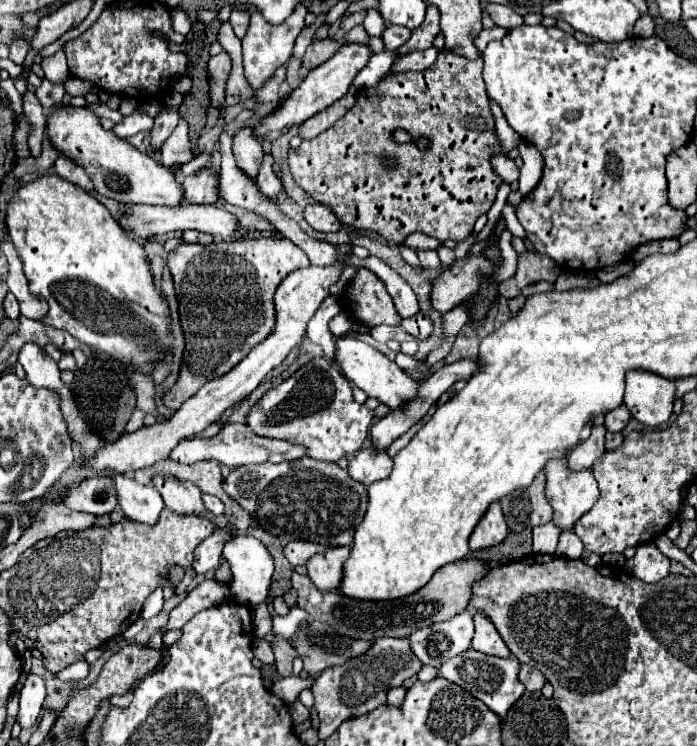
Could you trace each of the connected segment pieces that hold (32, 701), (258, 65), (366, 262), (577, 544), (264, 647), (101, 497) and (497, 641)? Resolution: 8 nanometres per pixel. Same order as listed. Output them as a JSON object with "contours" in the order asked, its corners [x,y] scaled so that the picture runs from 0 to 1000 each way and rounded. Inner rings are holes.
{"contours":[[[[42,873],[33,878],[33,897],[42,902],[36,921],[30,924],[27,932],[27,956],[24,956],[24,966],[30,972],[30,977],[44,977],[59,956],[62,948],[62,937],[65,937],[65,916],[59,908],[53,908],[50,902],[44,902],[46,878]]],[[[438,7],[423,9],[423,15],[418,17],[418,23],[412,23],[412,28],[406,28],[400,34],[383,31],[377,25],[377,20],[372,20],[372,15],[366,15],[366,9],[354,9],[354,15],[360,17],[360,31],[357,31],[354,47],[349,50],[349,87],[352,87],[352,103],[354,103],[354,109],[360,111],[363,119],[372,119],[372,117],[377,117],[377,111],[386,103],[392,103],[395,92],[403,90],[420,74],[423,50],[438,36],[440,9]]],[[[501,342],[501,355],[527,358],[549,374],[549,379],[555,382],[555,390],[561,390],[561,398],[567,403],[567,414],[575,422],[575,428],[593,425],[601,417],[601,409],[598,409],[598,401],[595,401],[590,385],[584,385],[584,379],[578,379],[578,374],[572,369],[567,369],[567,363],[561,363],[552,353],[544,353],[544,347],[538,347],[538,345],[515,347],[509,342],[506,345]]],[[[808,712],[796,741],[805,747],[813,747],[813,749],[831,749],[836,741],[836,728],[831,725],[831,720],[822,712]]],[[[374,859],[374,862],[363,862],[363,875],[372,886],[377,886],[380,891],[392,891],[395,883],[392,883],[392,870],[386,862]]],[[[128,639],[113,653],[96,658],[90,674],[108,685],[151,690],[168,680],[165,647],[154,639]]],[[[690,822],[679,824],[679,835],[681,835],[681,851],[679,851],[676,867],[681,873],[707,878],[707,881],[733,881],[733,873],[727,870],[727,865],[722,862],[722,857],[716,854],[716,849],[710,846],[710,840],[696,824]]]]}

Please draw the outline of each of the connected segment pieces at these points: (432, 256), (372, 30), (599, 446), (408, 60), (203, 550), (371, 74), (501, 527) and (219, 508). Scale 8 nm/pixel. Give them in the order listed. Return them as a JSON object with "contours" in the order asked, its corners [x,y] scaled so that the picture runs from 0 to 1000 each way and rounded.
{"contours":[[[[613,334],[613,336],[598,336],[598,342],[601,342],[601,350],[604,350],[607,358],[627,361],[627,363],[636,363],[636,361],[638,361],[638,358],[633,355],[633,350],[630,350],[630,345],[627,345],[624,336],[618,336],[618,334]]],[[[527,12],[527,23],[524,23],[521,34],[524,34],[527,44],[535,47],[535,50],[544,50],[544,47],[552,42],[552,31],[549,31],[549,25],[544,23],[541,12]]],[[[854,570],[851,578],[848,578],[848,586],[816,607],[813,621],[816,621],[819,631],[848,629],[851,621],[868,607],[865,594],[868,594],[868,572],[857,572],[857,570]]],[[[615,63],[613,68],[587,71],[587,74],[575,76],[572,82],[567,82],[564,98],[572,98],[572,95],[607,95],[607,92],[618,90],[618,84],[627,79],[627,74],[630,74],[630,68],[624,63]]],[[[308,706],[308,712],[300,717],[300,723],[294,728],[286,728],[280,736],[280,755],[277,755],[280,768],[291,771],[297,765],[308,765],[314,760],[320,728],[331,720],[334,717],[326,706]]],[[[549,68],[549,71],[544,71],[544,74],[535,74],[535,76],[529,79],[529,87],[509,103],[506,114],[509,114],[512,119],[541,114],[541,111],[558,98],[561,84],[564,84],[561,76],[567,76],[567,71],[561,71],[561,68]]],[[[707,674],[699,688],[690,693],[690,698],[684,701],[681,712],[673,720],[673,736],[684,739],[684,736],[699,736],[707,731],[716,731],[725,720],[727,720],[727,701],[722,696],[719,680],[716,674]]],[[[291,664],[291,674],[294,674],[294,680],[297,680],[300,688],[306,688],[306,690],[320,690],[320,674],[317,674],[317,669],[311,669],[308,664]]]]}

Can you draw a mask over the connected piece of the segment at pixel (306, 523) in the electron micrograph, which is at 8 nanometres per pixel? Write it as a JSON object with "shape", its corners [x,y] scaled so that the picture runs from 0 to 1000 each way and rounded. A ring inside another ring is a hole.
{"shape":[[[423,615],[412,621],[374,621],[374,623],[349,623],[329,634],[320,647],[323,661],[334,666],[372,704],[389,717],[400,720],[403,728],[438,723],[449,728],[463,728],[469,733],[492,733],[506,728],[512,704],[518,704],[527,685],[527,655],[521,647],[506,645],[495,629],[481,621],[463,621],[452,615]]]}

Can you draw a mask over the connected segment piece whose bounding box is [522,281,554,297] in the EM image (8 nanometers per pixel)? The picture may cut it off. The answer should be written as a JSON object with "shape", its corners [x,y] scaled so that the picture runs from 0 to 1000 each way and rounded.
{"shape":[[[778,377],[778,378],[772,378],[769,381],[753,385],[749,389],[749,395],[753,398],[759,398],[768,393],[783,393],[793,389],[795,389],[793,381]]]}

